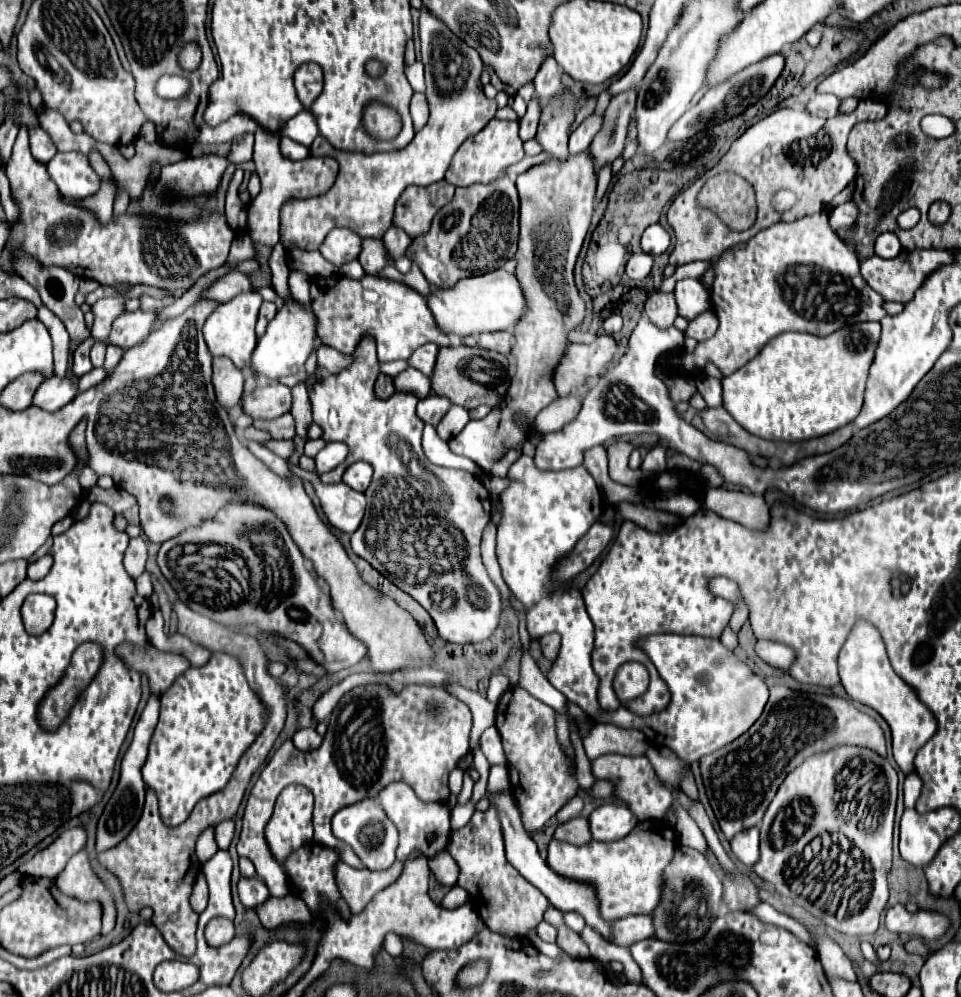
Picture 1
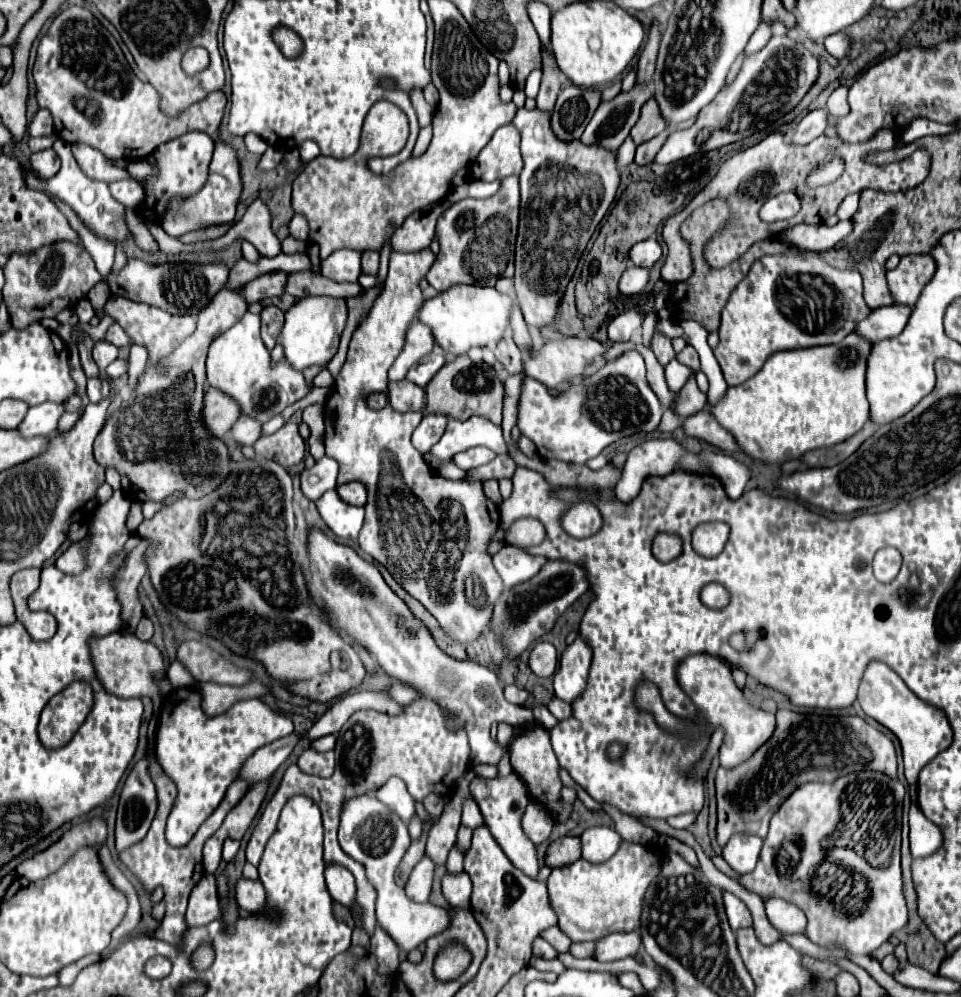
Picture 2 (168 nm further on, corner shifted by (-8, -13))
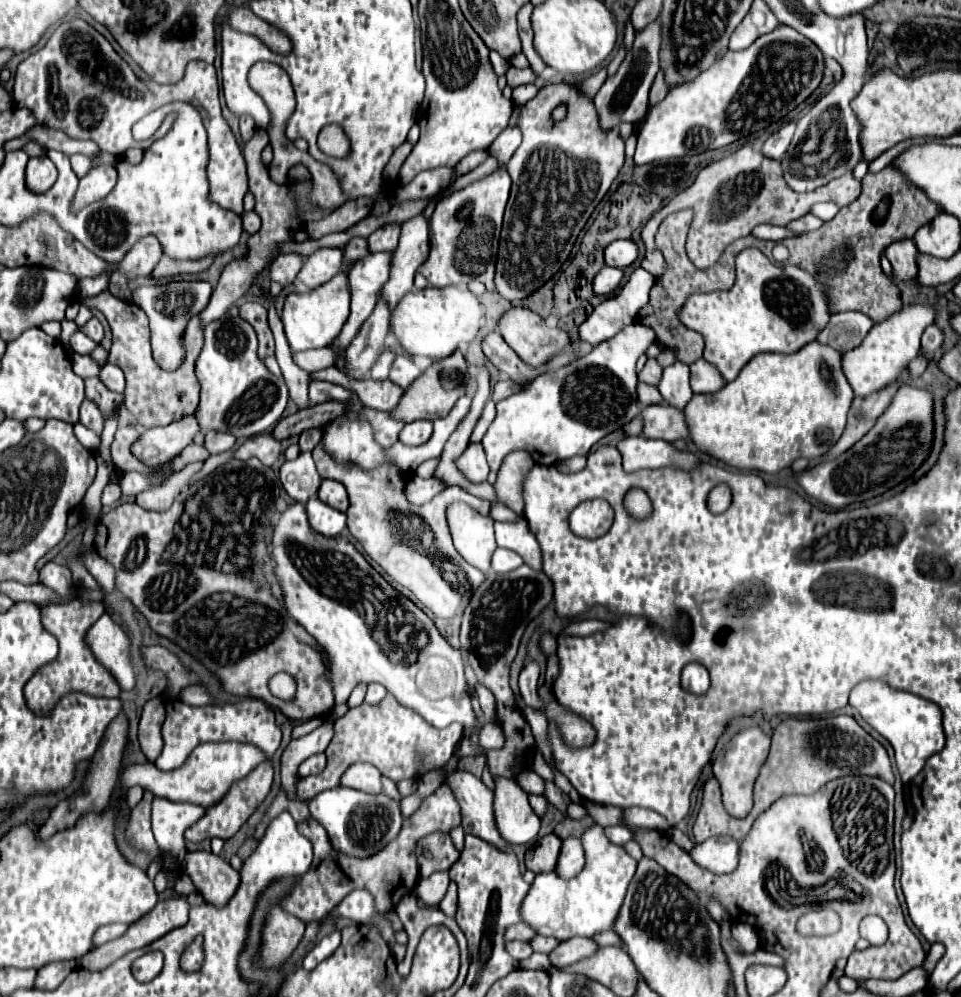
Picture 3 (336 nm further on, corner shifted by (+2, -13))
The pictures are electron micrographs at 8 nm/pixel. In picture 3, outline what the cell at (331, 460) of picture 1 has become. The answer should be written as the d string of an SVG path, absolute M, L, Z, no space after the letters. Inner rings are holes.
M299 453L295 461L285 461L279 477L287 495L299 503L307 503L307 499L313 497L321 485L321 477L315 469L311 453Z

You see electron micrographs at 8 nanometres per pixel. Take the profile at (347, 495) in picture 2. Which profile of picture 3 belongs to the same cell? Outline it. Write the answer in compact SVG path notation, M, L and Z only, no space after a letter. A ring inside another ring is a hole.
M323 479L317 495L319 495L319 499L323 499L323 503L327 503L329 507L335 507L339 511L347 511L347 507L349 507L347 491L345 491L343 483L339 483L339 481Z

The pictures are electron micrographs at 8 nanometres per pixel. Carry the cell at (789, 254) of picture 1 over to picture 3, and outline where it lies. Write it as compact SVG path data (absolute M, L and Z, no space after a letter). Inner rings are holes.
M743 249L737 255L737 281L729 291L693 293L685 305L677 311L679 321L695 329L705 339L703 357L713 363L727 381L733 381L737 373L759 353L795 353L803 345L815 341L817 333L827 325L831 313L827 307L827 293L807 271L793 265L773 265L759 249Z

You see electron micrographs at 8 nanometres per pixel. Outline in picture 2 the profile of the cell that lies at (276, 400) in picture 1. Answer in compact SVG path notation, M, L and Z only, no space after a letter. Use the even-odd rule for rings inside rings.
M241 415L237 419L237 423L233 425L231 433L233 433L233 437L235 437L237 443L241 443L241 445L253 445L261 437L261 429L263 429L263 425L257 423L257 419L253 419L249 415Z

